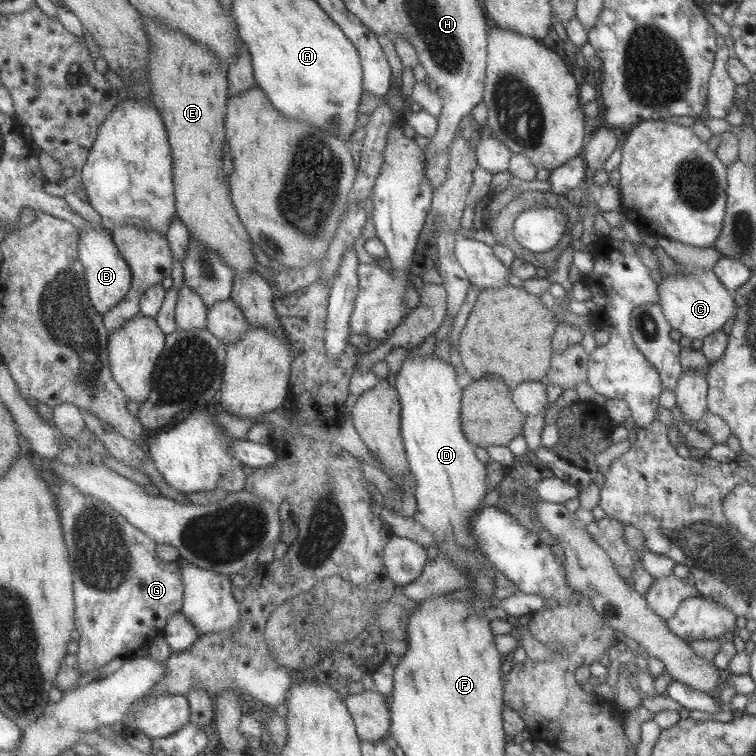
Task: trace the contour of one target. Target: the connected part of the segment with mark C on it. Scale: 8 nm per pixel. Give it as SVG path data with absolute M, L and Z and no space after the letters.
M675 263L672 272L657 285L659 306L667 319L672 333L692 339L707 337L721 329L725 321L734 314L734 300L731 292L725 289L711 269L687 270Z

